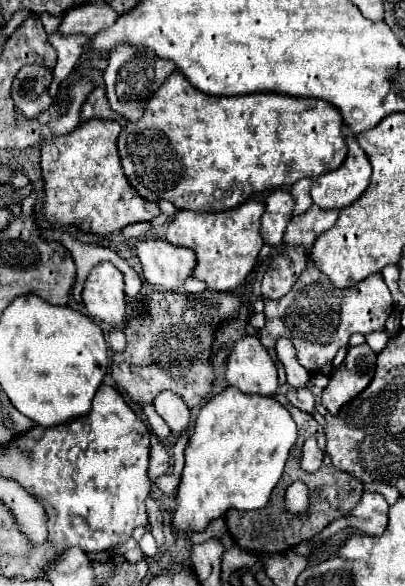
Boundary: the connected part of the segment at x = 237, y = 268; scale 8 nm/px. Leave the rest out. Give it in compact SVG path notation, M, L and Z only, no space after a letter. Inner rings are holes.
M248 199L246 203L218 213L198 213L198 211L178 211L170 221L166 231L168 243L176 247L190 247L196 251L198 265L194 277L204 281L212 291L234 291L252 273L258 263L258 253L264 245L260 235L260 219L264 215L266 203Z

